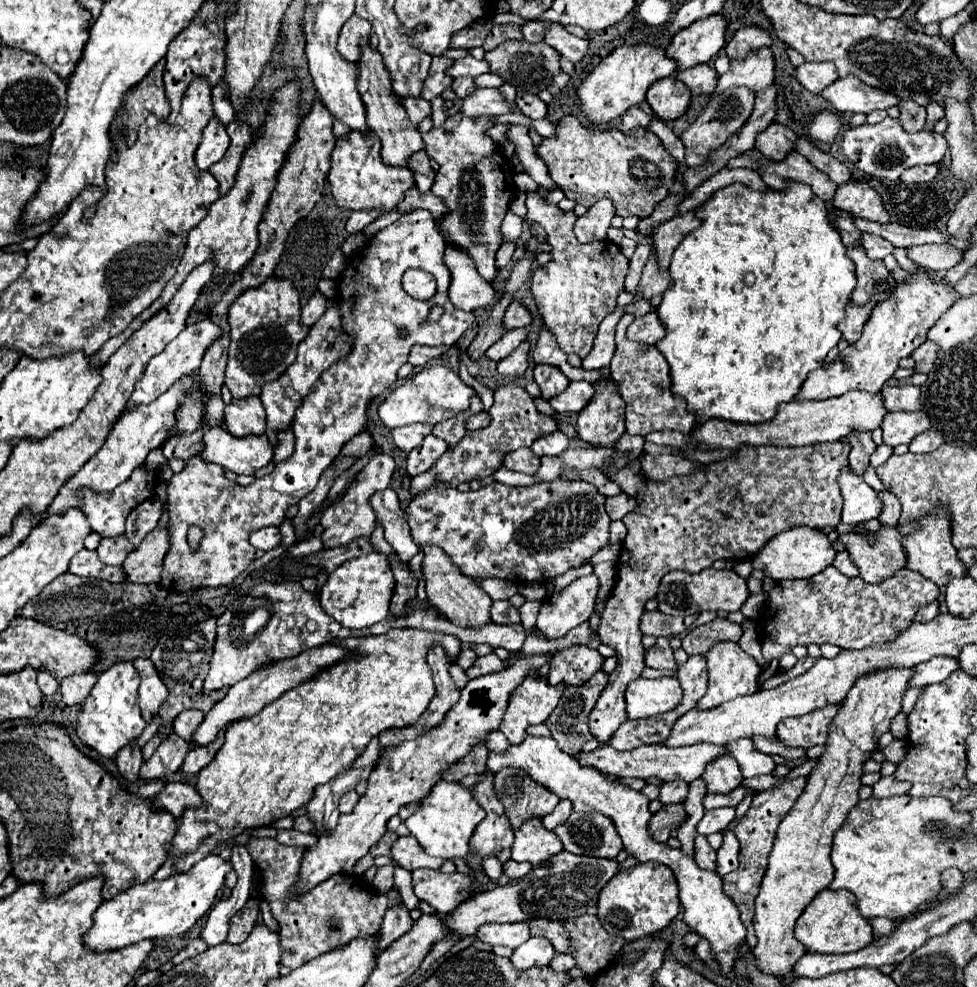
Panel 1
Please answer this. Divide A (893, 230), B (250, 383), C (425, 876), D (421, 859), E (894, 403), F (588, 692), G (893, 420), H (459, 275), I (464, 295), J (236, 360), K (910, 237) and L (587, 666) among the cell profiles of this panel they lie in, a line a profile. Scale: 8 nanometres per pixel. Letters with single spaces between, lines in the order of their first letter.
A K
B J
C
D
E
F
G
H I
L

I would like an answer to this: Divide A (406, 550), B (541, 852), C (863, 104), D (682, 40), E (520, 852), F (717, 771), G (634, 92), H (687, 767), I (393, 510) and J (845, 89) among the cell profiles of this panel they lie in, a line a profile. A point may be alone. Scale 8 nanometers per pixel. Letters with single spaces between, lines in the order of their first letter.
A I
B E
C J
D
F
G
H

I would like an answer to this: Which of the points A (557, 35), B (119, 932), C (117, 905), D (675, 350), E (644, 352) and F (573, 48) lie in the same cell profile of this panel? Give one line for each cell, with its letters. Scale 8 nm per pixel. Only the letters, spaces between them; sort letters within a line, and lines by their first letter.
A F
B C
D
E

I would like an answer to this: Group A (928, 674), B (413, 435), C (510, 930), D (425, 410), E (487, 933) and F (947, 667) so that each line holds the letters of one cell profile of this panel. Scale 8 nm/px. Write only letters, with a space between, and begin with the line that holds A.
A F
B
C E
D

